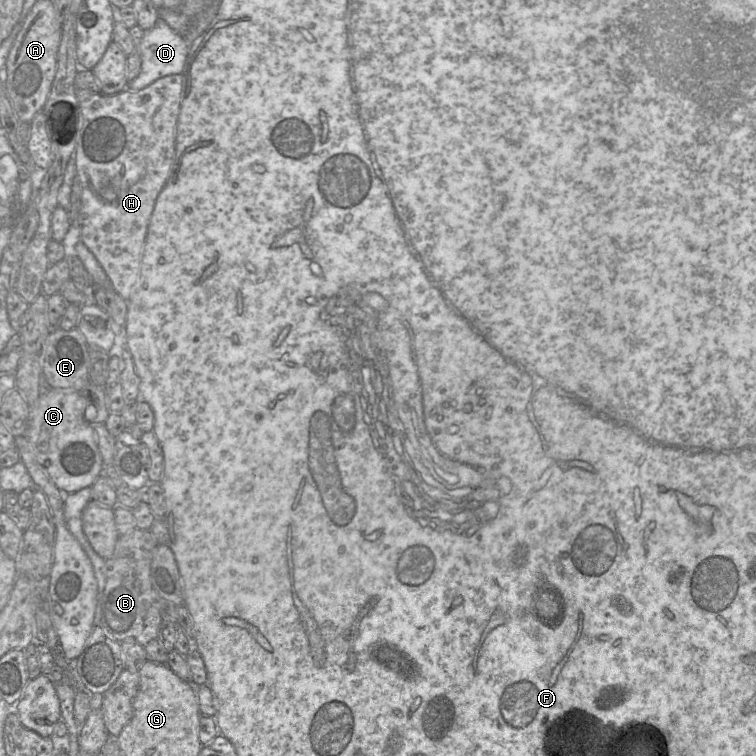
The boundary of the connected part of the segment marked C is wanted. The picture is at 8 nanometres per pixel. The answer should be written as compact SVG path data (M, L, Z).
M51 388L31 406L28 425L23 433L32 454L52 482L63 493L92 487L103 466L92 424L84 418L85 400L75 389Z

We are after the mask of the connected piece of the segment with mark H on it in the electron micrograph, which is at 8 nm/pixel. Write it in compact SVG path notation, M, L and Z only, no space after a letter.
M184 73L157 79L149 86L114 95L76 87L80 130L74 153L81 183L81 241L104 269L113 289L125 300L135 291L152 212L175 161Z

